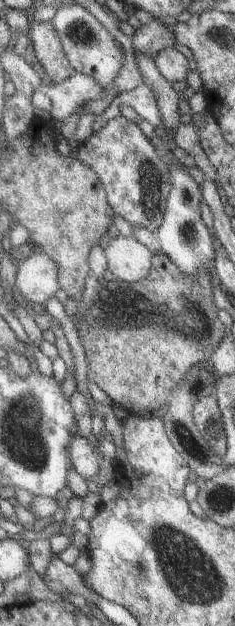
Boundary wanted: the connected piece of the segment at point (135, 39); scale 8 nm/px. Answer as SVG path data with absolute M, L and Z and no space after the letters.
M153 16L145 24L136 24L136 31L132 35L132 49L135 55L142 53L150 59L155 59L156 53L168 47L174 47L177 43L174 35L168 31L166 23L162 23L158 16Z

